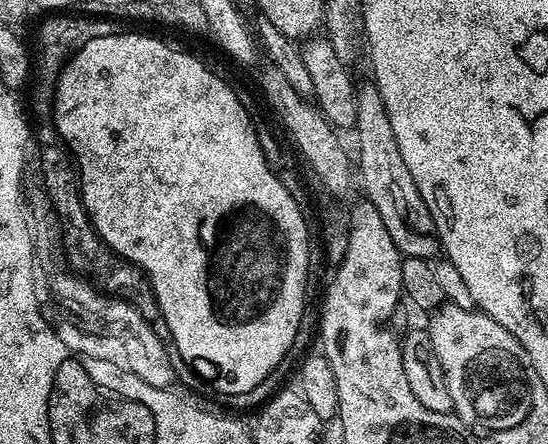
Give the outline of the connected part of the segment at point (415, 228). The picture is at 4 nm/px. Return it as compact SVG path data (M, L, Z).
M375 83L360 84L356 89L358 102L358 118L354 135L356 135L356 148L360 151L358 156L358 184L364 187L363 195L378 210L382 222L386 222L386 230L390 230L390 238L394 238L394 246L405 257L426 259L431 261L435 252L441 251L440 242L436 238L436 223L422 198L418 194L418 186L414 186L414 177L402 158L402 150L398 150L398 138L394 138L394 126L390 126L390 118L386 114L386 106L382 102L382 94L377 90Z

